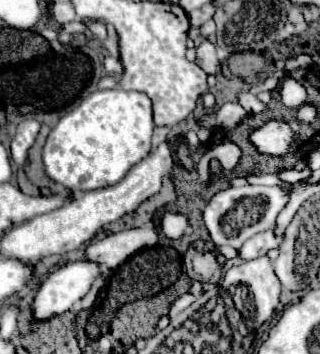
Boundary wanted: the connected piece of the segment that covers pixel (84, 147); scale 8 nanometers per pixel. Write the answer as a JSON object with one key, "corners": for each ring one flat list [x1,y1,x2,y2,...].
{"corners":[[99,89,51,129,43,147,47,177,71,191,101,189,119,183,125,173,151,151,153,105,145,93]]}

